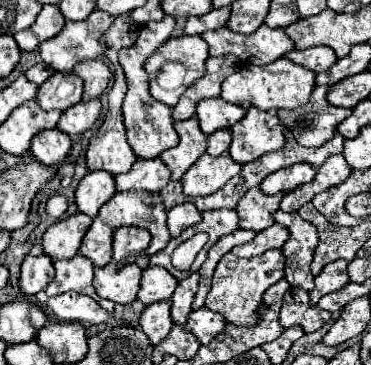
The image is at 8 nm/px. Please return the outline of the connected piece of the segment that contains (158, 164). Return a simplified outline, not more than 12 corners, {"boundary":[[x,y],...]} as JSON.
{"boundary":[[139,158],[115,176],[117,192],[157,194],[169,182],[159,158]]}

